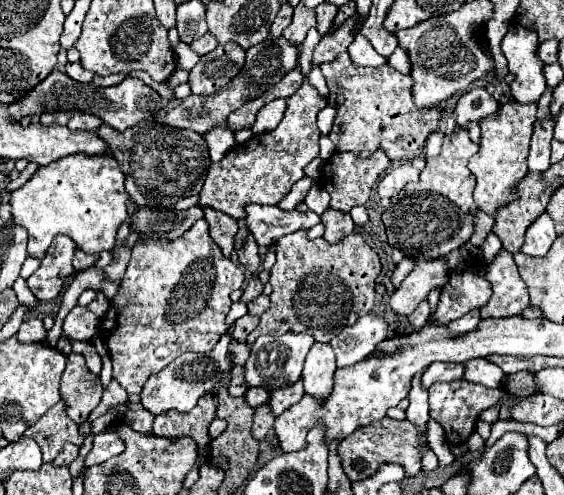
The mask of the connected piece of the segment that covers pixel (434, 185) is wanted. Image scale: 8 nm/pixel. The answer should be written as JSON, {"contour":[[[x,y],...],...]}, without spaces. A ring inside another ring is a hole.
{"contour":[[[455,128],[453,134],[445,136],[441,154],[435,158],[427,158],[427,166],[421,172],[417,184],[407,184],[403,192],[391,198],[391,206],[383,212],[383,224],[387,228],[389,244],[399,248],[407,258],[425,258],[435,260],[451,252],[451,228],[453,228],[453,212],[459,216],[459,228],[455,232],[463,232],[459,240],[463,244],[469,240],[473,232],[473,216],[477,214],[477,204],[473,202],[475,178],[467,168],[467,158],[477,152],[477,144],[471,142],[469,132],[463,128]]]}

